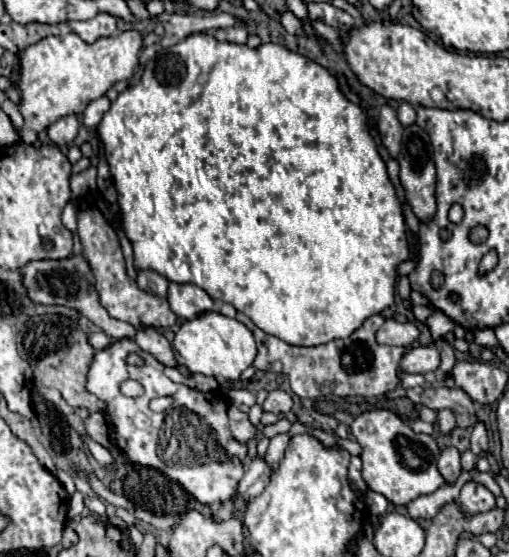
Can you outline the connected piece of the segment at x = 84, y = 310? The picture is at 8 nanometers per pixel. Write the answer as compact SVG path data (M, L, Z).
M70 256L66 260L36 260L26 264L24 268L24 286L28 288L28 294L38 304L60 304L78 310L82 316L86 316L90 322L94 322L106 336L122 340L122 338L134 338L136 328L128 322L116 320L108 316L108 312L100 306L98 294L94 290L94 278L92 272L82 256Z

